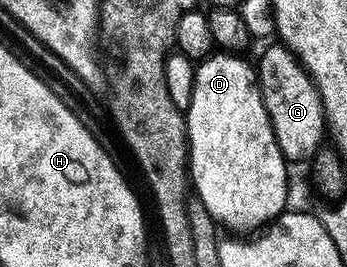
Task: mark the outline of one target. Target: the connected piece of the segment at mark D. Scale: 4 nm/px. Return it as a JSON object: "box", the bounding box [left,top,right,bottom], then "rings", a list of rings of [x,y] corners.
{"box":[184,53,288,233],"rings":[[[214,53],[201,60],[194,68],[192,105],[184,113],[186,116],[186,133],[188,136],[188,175],[192,180],[193,194],[204,205],[204,209],[208,209],[208,213],[214,218],[215,223],[221,225],[223,228],[231,227],[234,230],[231,232],[234,233],[250,233],[242,231],[250,231],[253,227],[258,226],[258,228],[261,228],[263,225],[269,224],[275,217],[281,215],[283,211],[287,210],[286,167],[288,167],[288,161],[280,153],[280,145],[276,145],[272,121],[268,117],[268,109],[264,109],[264,101],[258,88],[258,77],[255,68],[251,64],[249,67],[244,60],[238,58],[242,57],[234,53]]]}

